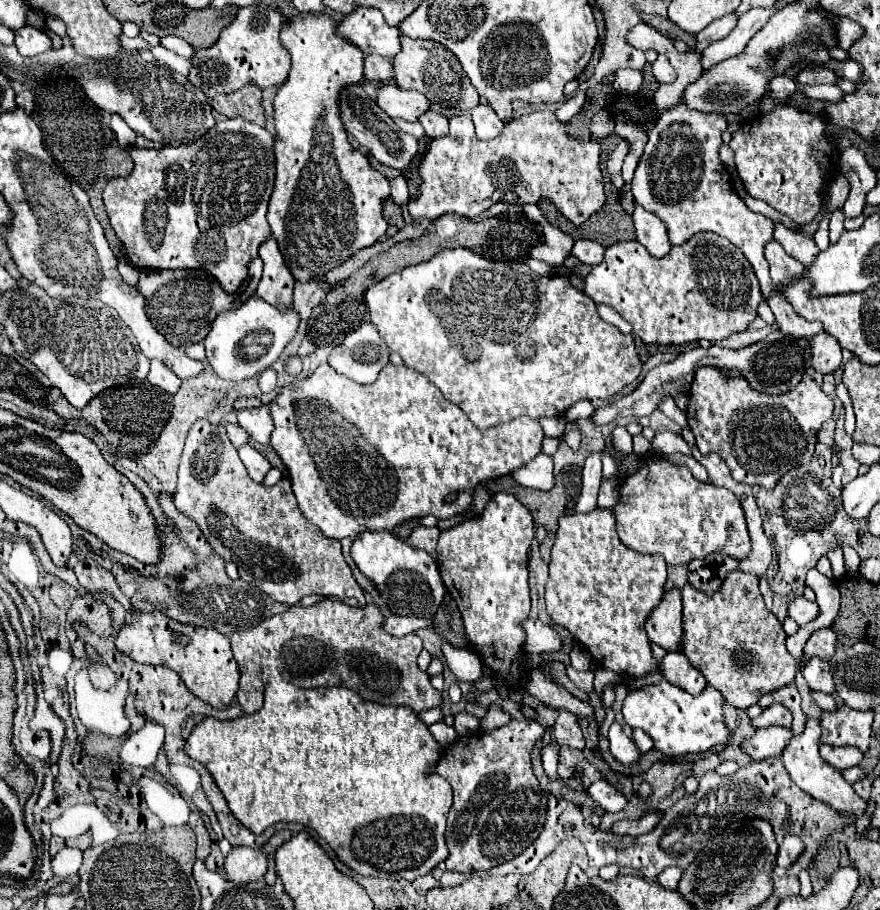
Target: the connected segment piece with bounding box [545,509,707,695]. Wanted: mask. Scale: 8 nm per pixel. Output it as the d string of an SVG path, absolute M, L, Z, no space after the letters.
M609 509L561 517L551 549L549 581L545 585L547 613L557 625L565 627L601 667L631 677L659 671L669 683L699 695L705 689L705 677L693 669L689 659L681 653L667 653L657 661L643 627L645 617L663 597L665 567L661 555L641 555L619 541Z

